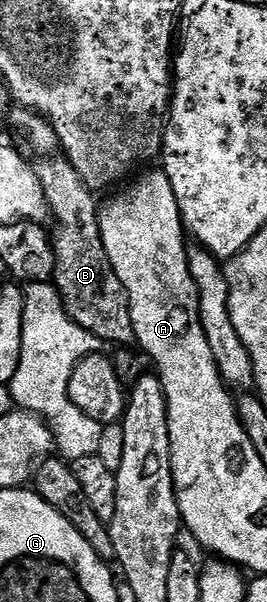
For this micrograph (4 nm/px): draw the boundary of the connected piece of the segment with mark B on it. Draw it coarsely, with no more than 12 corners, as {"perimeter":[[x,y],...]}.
{"perimeter":[[63,155],[34,171],[56,229],[54,287],[101,341],[132,332],[98,200]]}

